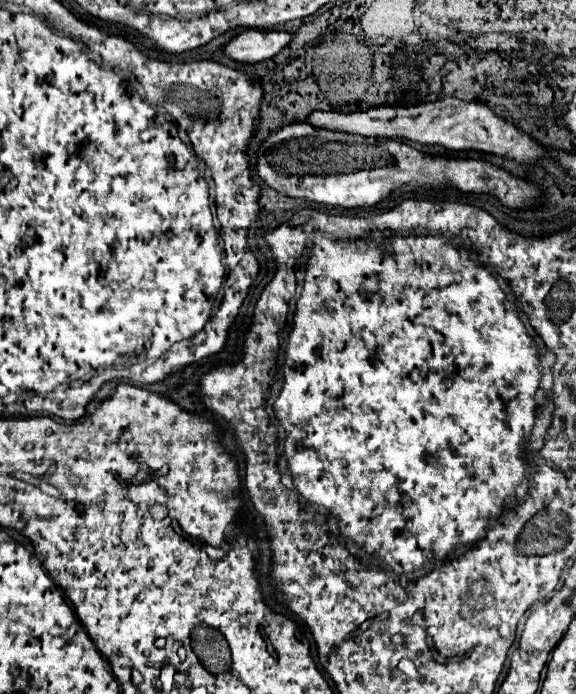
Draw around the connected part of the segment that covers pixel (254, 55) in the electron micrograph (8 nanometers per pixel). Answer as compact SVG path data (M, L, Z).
M246 30L222 46L222 54L240 64L258 64L276 56L290 42L288 32Z

